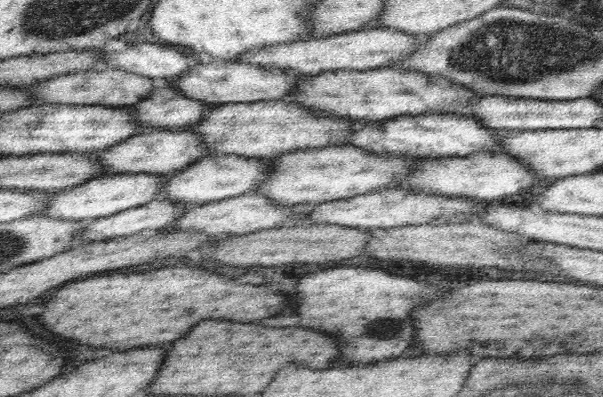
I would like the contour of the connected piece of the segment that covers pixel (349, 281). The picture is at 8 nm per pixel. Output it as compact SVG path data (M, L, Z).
M331 268L317 274L307 274L299 280L295 296L295 314L301 318L301 326L323 330L341 338L341 356L347 360L359 360L361 364L381 362L401 356L415 338L415 326L409 314L437 300L441 290L407 276L387 274L371 268Z

